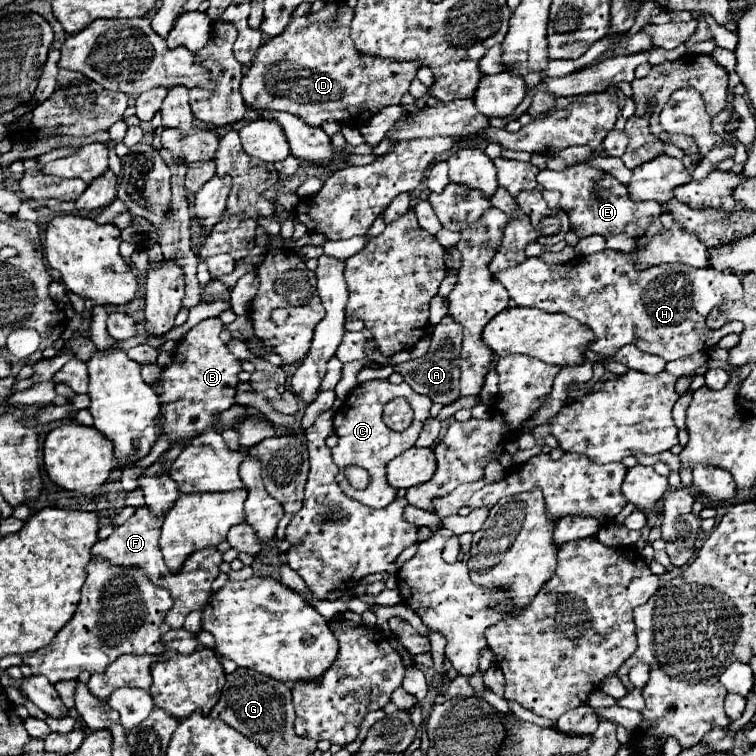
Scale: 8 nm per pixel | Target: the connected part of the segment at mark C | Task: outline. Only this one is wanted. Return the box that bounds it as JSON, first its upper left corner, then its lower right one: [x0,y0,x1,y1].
[333,380,433,508]

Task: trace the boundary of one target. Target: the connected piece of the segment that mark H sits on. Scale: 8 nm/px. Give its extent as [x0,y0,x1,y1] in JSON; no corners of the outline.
[493,250,743,360]

